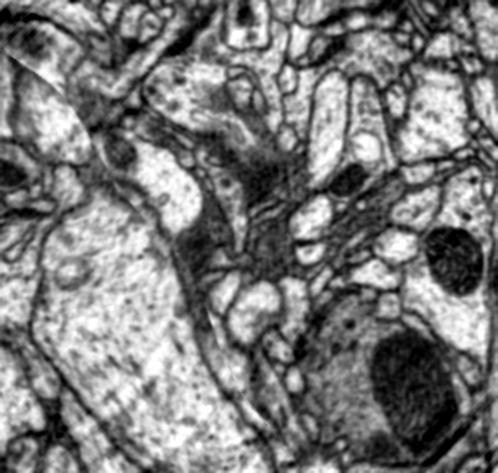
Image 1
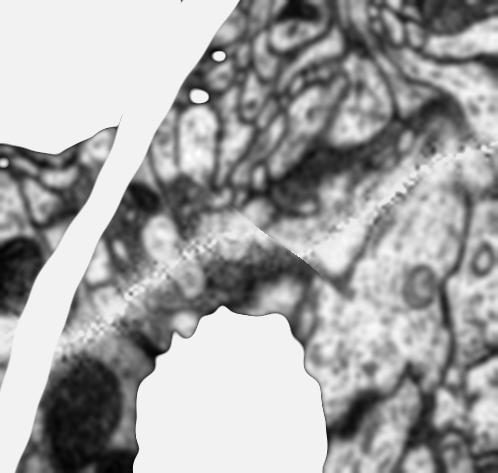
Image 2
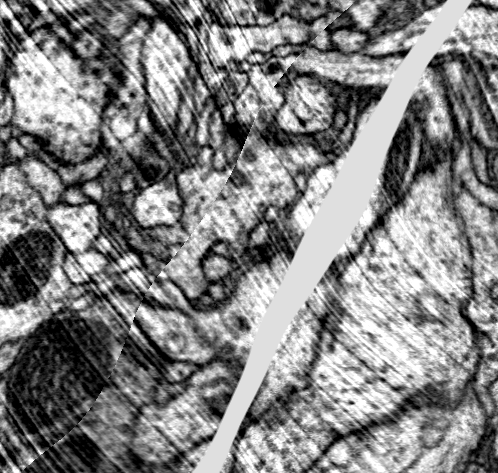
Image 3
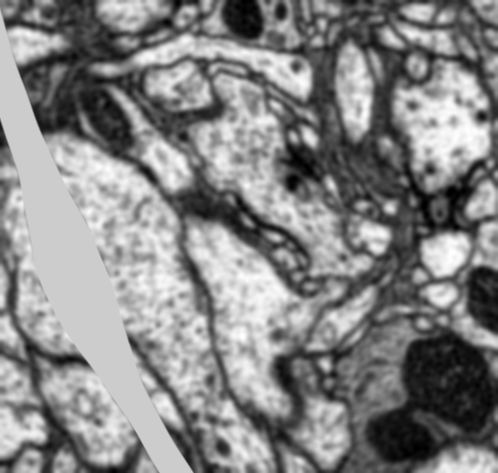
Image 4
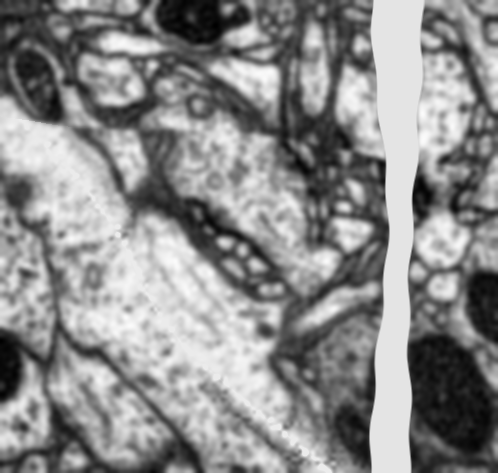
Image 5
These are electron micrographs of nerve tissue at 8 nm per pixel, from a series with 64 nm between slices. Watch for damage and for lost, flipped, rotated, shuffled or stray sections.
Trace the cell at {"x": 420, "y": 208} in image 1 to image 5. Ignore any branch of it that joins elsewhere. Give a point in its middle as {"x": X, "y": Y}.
{"x": 487, "y": 194}

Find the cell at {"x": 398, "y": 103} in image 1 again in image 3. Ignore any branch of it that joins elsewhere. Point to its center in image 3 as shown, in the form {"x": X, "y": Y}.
{"x": 88, "y": 44}

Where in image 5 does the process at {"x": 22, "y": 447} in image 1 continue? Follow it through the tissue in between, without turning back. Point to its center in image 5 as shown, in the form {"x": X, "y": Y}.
{"x": 33, "y": 471}

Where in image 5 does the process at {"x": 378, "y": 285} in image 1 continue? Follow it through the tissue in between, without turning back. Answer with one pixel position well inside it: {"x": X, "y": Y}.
{"x": 443, "y": 287}

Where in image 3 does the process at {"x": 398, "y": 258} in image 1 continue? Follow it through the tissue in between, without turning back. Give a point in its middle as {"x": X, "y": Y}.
{"x": 77, "y": 225}

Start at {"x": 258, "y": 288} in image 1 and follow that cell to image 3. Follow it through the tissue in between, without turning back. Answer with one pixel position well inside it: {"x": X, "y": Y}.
{"x": 170, "y": 332}

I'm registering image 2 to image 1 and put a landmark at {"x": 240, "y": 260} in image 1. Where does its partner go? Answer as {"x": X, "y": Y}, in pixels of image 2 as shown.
{"x": 216, "y": 293}

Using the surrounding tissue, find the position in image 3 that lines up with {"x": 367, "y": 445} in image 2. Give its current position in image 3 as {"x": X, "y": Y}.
{"x": 416, "y": 462}

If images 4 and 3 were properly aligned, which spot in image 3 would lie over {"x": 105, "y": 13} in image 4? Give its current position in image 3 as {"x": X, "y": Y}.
{"x": 385, "y": 5}

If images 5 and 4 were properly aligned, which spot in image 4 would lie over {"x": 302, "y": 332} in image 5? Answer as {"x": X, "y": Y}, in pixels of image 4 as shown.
{"x": 338, "y": 333}

